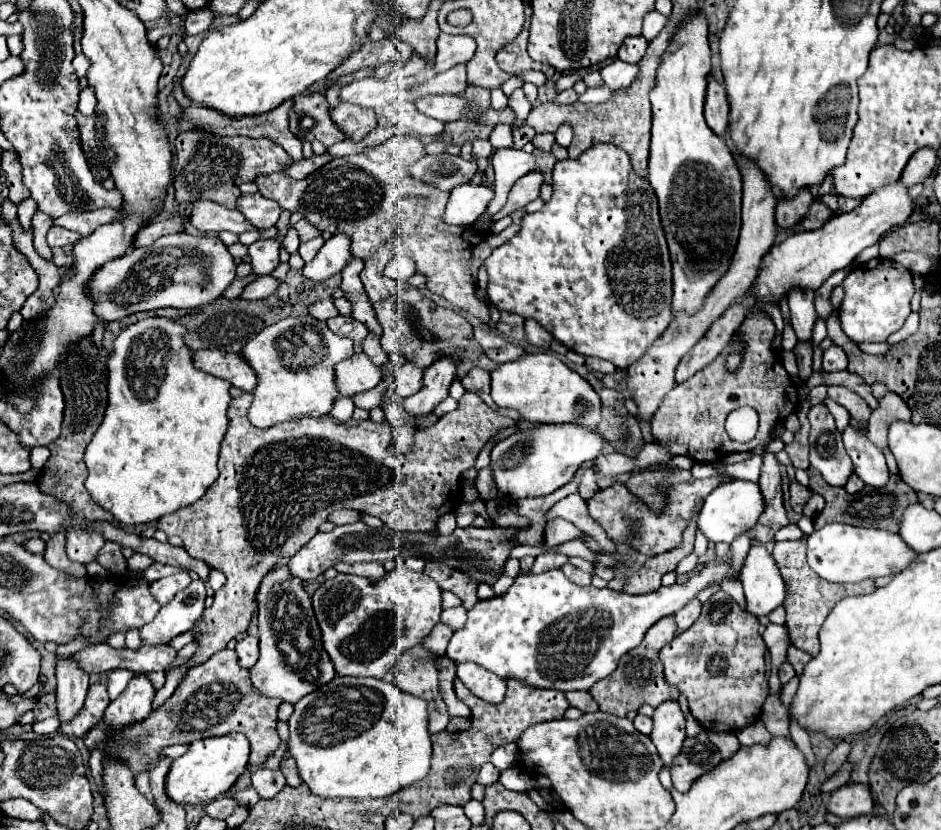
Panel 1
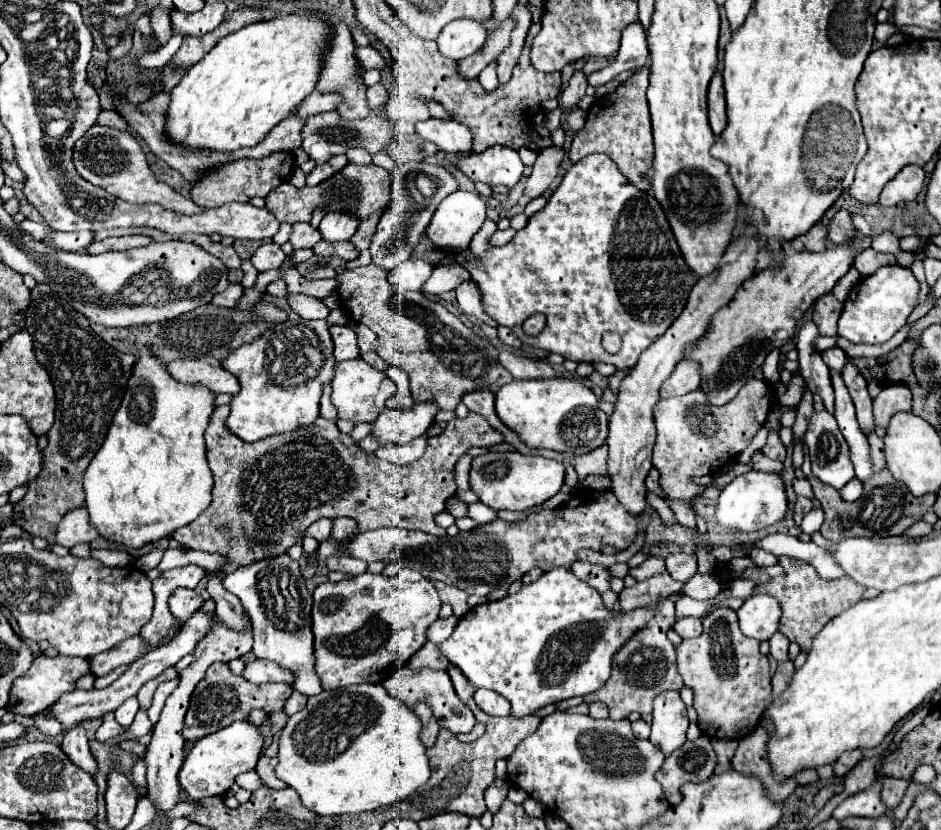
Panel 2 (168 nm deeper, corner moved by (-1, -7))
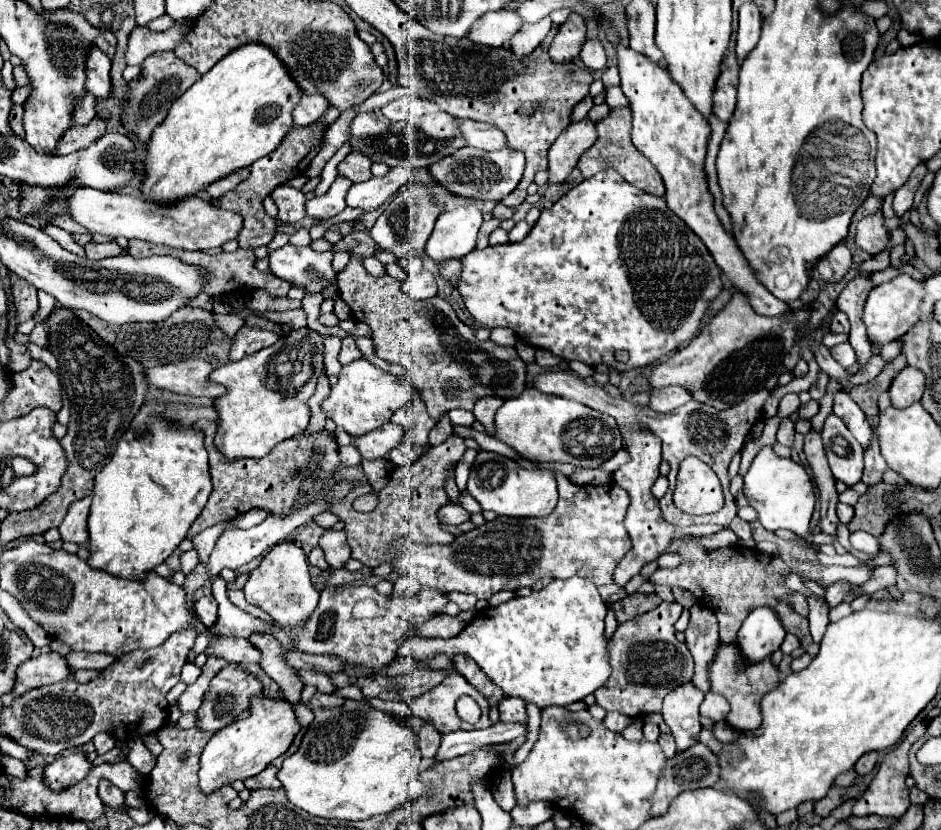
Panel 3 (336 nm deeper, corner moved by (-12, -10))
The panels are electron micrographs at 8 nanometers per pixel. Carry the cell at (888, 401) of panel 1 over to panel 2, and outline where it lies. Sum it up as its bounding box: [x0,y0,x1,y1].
[873,383,911,427]

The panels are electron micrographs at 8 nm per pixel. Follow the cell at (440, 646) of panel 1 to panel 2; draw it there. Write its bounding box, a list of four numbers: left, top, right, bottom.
[407,643,449,671]

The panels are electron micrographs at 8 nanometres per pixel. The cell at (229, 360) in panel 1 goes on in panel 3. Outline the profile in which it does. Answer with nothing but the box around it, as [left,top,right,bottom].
[146,360,226,396]

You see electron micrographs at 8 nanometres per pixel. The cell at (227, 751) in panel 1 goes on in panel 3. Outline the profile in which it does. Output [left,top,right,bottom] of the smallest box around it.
[198,694,300,794]

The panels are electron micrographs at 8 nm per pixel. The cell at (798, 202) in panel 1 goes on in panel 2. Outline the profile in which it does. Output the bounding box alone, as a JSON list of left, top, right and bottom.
[791,223,827,251]

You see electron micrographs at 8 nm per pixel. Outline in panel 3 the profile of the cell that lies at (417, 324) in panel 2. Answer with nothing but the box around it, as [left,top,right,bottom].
[338,256,526,422]

